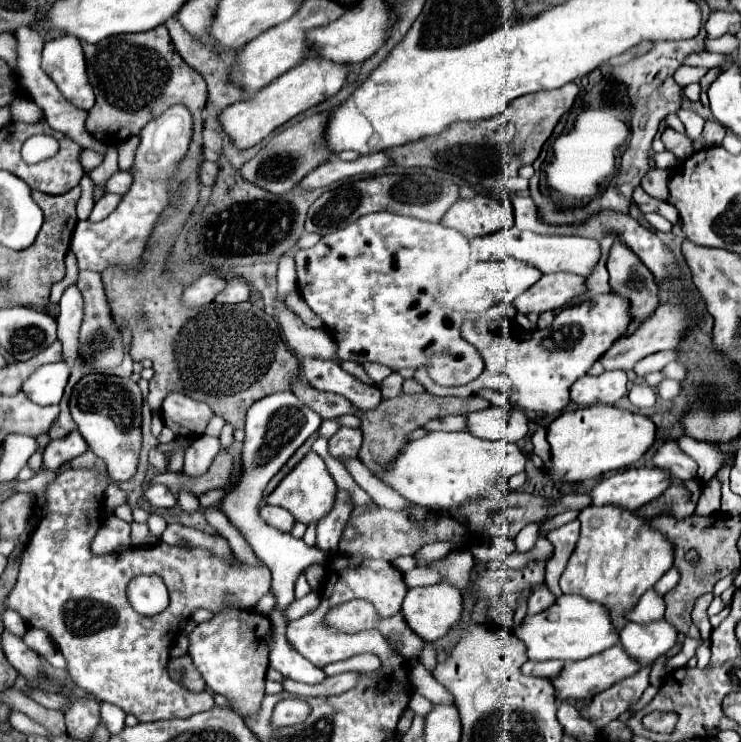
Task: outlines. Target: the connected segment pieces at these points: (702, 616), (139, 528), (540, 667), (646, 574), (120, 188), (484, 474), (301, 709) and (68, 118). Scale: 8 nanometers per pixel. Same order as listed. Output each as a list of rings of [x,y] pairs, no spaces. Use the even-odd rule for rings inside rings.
[[[705,593],[701,599],[695,601],[693,613],[691,613],[693,623],[701,629],[701,635],[705,639],[709,639],[709,633],[711,633],[711,623],[709,623],[709,617],[707,617],[707,607],[709,607],[711,601],[713,601],[713,593]]]
[[[131,523],[131,539],[134,546],[151,547],[157,538],[151,535],[147,523]]]
[[[527,661],[521,667],[521,673],[523,675],[537,675],[537,677],[551,677],[551,675],[557,675],[561,671],[561,667],[563,667],[561,661],[543,661],[543,663]]]
[[[587,507],[579,513],[581,537],[569,557],[567,569],[559,579],[563,593],[575,593],[587,601],[603,605],[615,629],[619,629],[625,615],[637,605],[641,595],[673,567],[671,543],[639,519],[629,509],[619,507]]]
[[[117,171],[109,181],[107,181],[107,191],[109,193],[117,193],[117,195],[125,195],[129,191],[133,183],[133,175],[127,171]]]
[[[433,431],[421,439],[409,441],[397,457],[377,473],[377,479],[397,491],[403,499],[439,511],[485,495],[491,481],[507,483],[511,475],[525,469],[525,461],[527,455],[515,443],[483,441],[467,431]]]
[[[287,699],[277,703],[277,709],[273,711],[273,725],[295,725],[301,723],[303,719],[307,719],[307,715],[311,713],[311,707],[301,701],[301,699]]]
[[[19,27],[15,31],[17,43],[19,43],[19,71],[17,71],[17,83],[21,85],[21,89],[27,93],[27,97],[37,103],[43,109],[43,119],[51,125],[51,129],[59,129],[61,133],[65,133],[67,137],[71,137],[73,141],[79,141],[79,145],[83,149],[95,149],[99,153],[105,153],[105,145],[97,139],[91,137],[91,133],[87,133],[85,129],[85,119],[87,119],[87,111],[75,109],[75,105],[71,105],[60,93],[57,87],[53,85],[53,81],[45,75],[45,71],[41,69],[41,49],[43,49],[43,41],[41,37],[29,29],[29,27]]]

